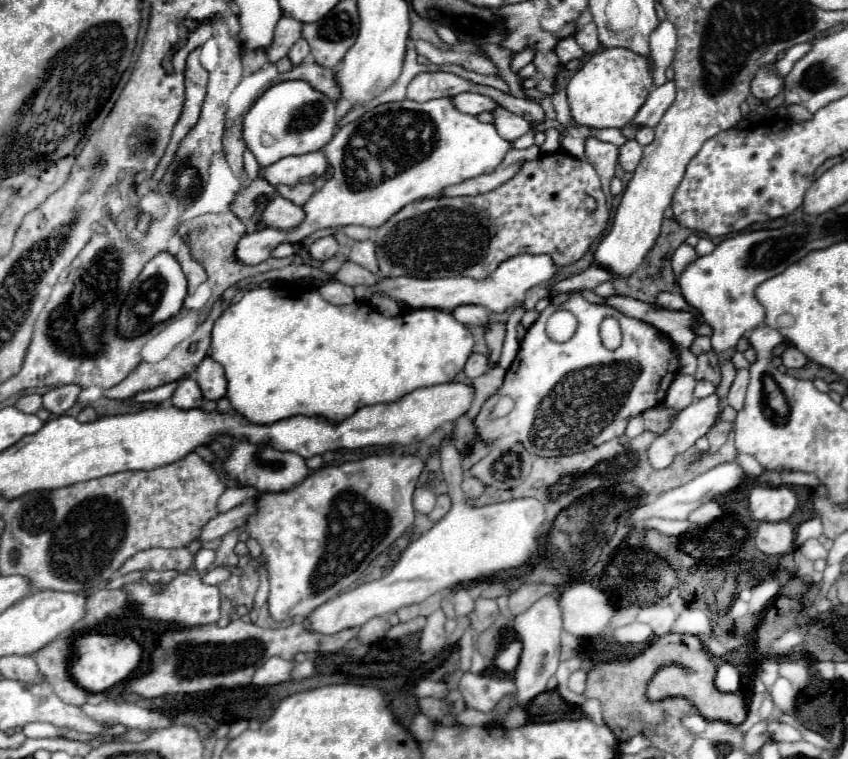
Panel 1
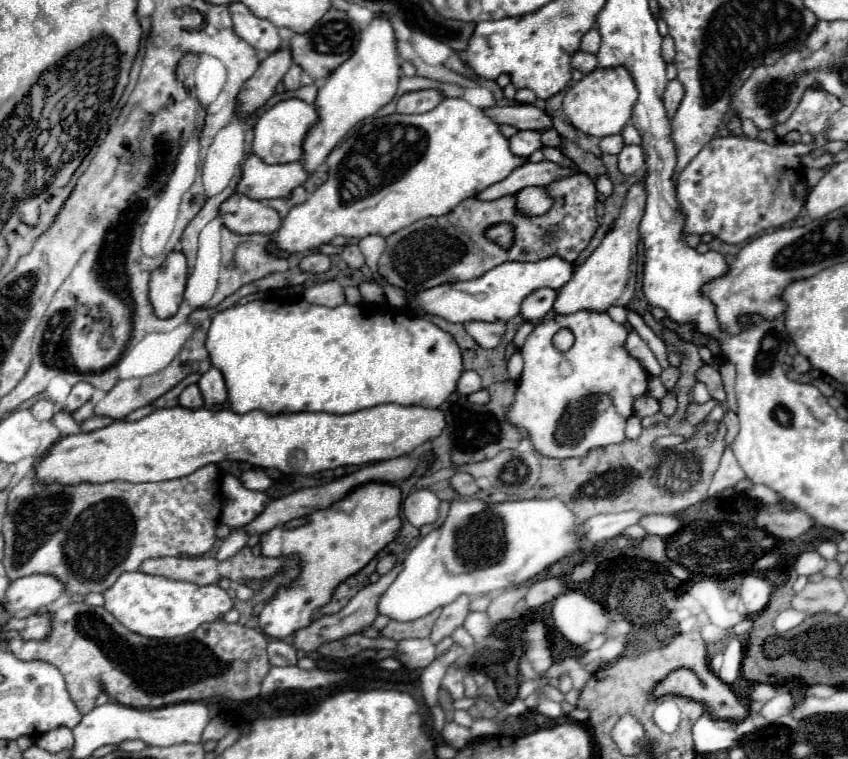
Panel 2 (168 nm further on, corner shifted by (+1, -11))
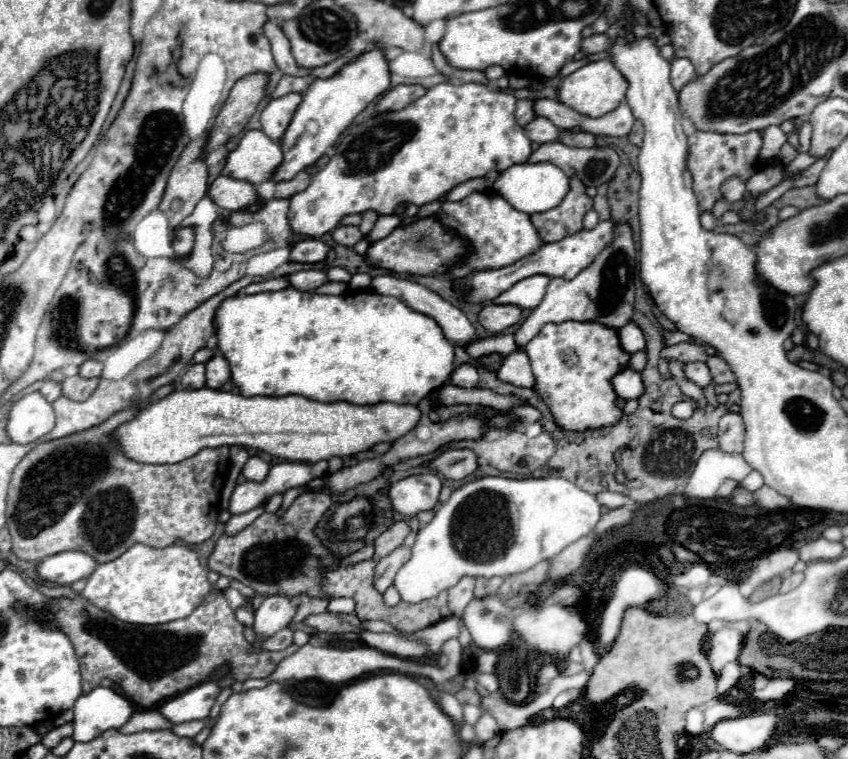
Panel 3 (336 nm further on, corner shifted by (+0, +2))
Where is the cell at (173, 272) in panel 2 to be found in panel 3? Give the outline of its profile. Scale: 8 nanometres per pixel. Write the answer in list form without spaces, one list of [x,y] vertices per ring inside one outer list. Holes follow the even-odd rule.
[[[193,227],[177,229],[175,231],[175,241],[173,241],[173,249],[175,249],[177,257],[187,257],[193,251],[193,241],[195,241]]]

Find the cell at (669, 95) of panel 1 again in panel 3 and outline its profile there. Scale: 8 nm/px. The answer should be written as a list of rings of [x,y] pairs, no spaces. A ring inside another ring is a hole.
[[[673,59],[671,61],[671,85],[675,87],[675,91],[679,91],[691,79],[695,79],[693,63],[689,59]]]

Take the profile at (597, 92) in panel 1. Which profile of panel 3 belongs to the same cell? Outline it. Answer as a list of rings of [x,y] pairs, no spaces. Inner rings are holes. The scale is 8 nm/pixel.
[[[601,59],[601,61],[591,61],[581,69],[577,69],[575,73],[567,75],[559,87],[559,101],[587,117],[601,117],[613,111],[625,99],[625,91],[627,91],[625,77],[617,71],[611,59]]]

